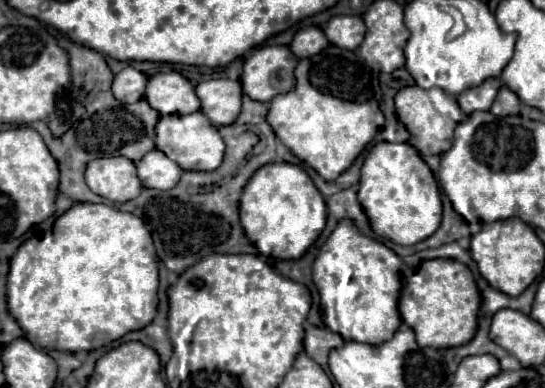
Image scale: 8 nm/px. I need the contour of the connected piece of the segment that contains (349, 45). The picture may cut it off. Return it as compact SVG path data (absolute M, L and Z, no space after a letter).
M335 16L327 22L327 28L323 32L331 44L345 50L355 50L363 42L365 24L361 16Z

